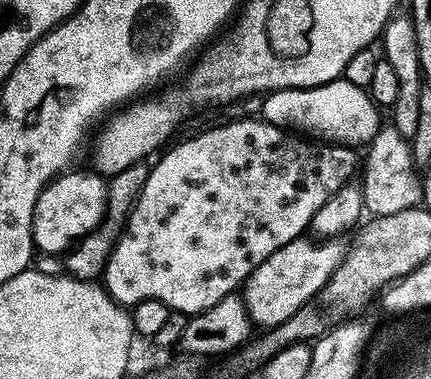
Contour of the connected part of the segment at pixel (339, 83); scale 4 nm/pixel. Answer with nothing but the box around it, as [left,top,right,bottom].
[263,78,383,146]

